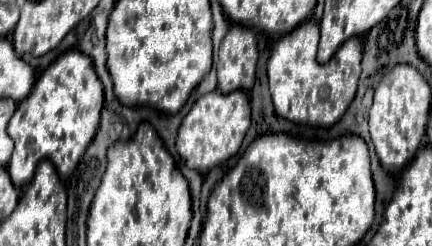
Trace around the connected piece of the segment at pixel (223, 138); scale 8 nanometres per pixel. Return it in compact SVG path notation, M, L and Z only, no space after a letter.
M212 91L208 95L202 95L188 115L182 119L182 125L178 129L176 137L176 149L186 161L186 167L196 169L198 173L206 175L212 167L220 165L222 161L230 159L238 153L240 143L250 127L250 99L246 91L234 91L228 95L222 95L218 91Z

